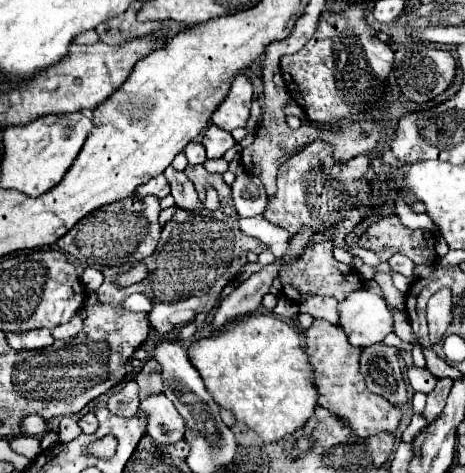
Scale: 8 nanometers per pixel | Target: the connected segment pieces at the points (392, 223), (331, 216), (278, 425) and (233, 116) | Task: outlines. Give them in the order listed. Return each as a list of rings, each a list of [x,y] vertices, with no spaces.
[[[396,215],[374,223],[358,241],[358,247],[374,251],[382,261],[394,253],[410,257],[416,265],[432,265],[432,241],[436,237],[428,229],[408,229]]]
[[[320,139],[310,143],[302,153],[290,157],[278,169],[278,193],[268,203],[264,217],[284,227],[290,235],[300,231],[300,227],[314,227],[316,233],[326,235],[334,243],[342,243],[362,219],[374,215],[376,207],[384,205],[384,199],[376,199],[372,187],[364,179],[370,157],[358,155],[348,161],[336,161],[332,153],[332,145]]]
[[[244,315],[228,323],[222,331],[194,341],[188,347],[188,357],[204,379],[212,399],[220,407],[232,411],[238,421],[244,421],[248,427],[256,429],[264,441],[276,441],[286,433],[294,433],[296,429],[304,427],[308,417],[314,413],[318,393],[312,385],[312,369],[308,365],[306,351],[300,347],[298,333],[274,315]]]
[[[238,75],[224,103],[214,111],[212,123],[224,131],[234,131],[236,127],[246,127],[252,101],[252,83],[246,75]]]

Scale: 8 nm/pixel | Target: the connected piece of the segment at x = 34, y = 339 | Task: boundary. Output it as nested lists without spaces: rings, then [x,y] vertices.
[[[34,329],[24,333],[6,333],[8,345],[12,349],[42,349],[54,343],[50,329]]]

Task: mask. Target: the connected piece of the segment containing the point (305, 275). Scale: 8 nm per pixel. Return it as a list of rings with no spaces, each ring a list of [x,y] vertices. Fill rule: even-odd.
[[[322,241],[322,243],[314,243],[314,245],[308,245],[298,259],[294,259],[290,265],[284,265],[280,269],[280,281],[282,281],[282,289],[284,289],[284,295],[294,301],[294,303],[302,303],[304,299],[312,297],[312,295],[330,295],[330,297],[336,297],[338,301],[346,299],[348,293],[356,291],[362,287],[362,281],[360,281],[360,275],[350,267],[350,265],[344,265],[344,263],[338,263],[332,255],[332,249],[334,249],[334,243],[332,241]]]

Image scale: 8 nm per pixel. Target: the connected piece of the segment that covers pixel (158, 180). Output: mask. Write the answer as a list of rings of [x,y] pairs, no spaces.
[[[158,175],[158,177],[150,179],[148,183],[144,183],[144,185],[140,185],[140,187],[136,189],[136,197],[154,195],[154,197],[162,199],[162,197],[166,197],[168,193],[170,193],[170,185],[168,185],[168,181],[166,181],[164,175]]]

